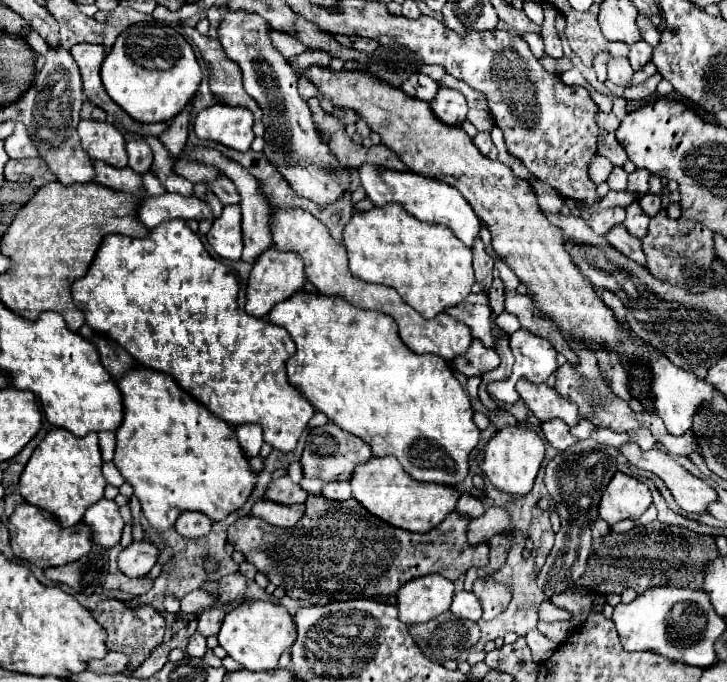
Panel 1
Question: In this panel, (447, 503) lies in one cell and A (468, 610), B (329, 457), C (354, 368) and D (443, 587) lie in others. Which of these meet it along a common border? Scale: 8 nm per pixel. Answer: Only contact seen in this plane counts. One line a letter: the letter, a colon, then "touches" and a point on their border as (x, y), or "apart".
A: apart
B: touches (357, 465)
C: touches (411, 475)
D: apart

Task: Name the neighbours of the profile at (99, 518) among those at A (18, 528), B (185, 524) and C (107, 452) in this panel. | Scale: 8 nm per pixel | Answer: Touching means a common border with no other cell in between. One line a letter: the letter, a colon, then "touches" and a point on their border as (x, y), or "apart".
A: touches (90, 529)
B: apart
C: apart

